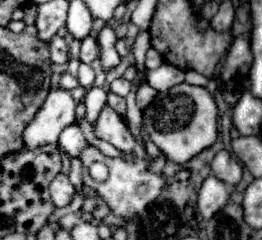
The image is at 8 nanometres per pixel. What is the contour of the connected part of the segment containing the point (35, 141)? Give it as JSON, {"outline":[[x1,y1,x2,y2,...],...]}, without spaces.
{"outline":[[56,88,48,94,42,108,36,112,34,120,24,130,26,148,56,146,60,132,76,122,76,102,72,94,64,88]]}

